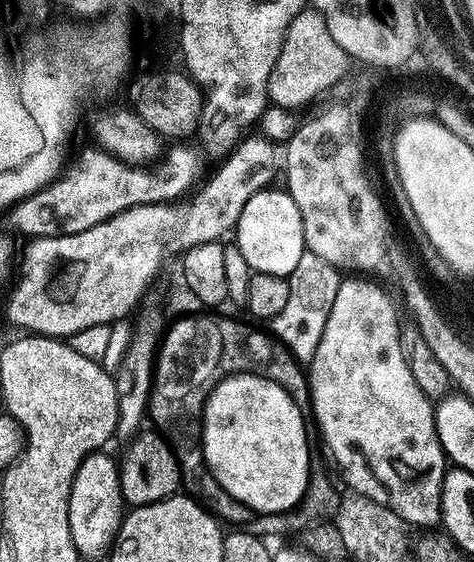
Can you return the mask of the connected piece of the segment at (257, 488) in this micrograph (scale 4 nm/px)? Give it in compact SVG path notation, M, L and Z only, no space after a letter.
M236 373L226 376L206 399L202 412L203 450L207 465L213 471L217 483L256 514L283 513L294 509L307 490L307 478L311 475L311 450L305 423L297 403L289 399L287 392L269 378L255 373Z

